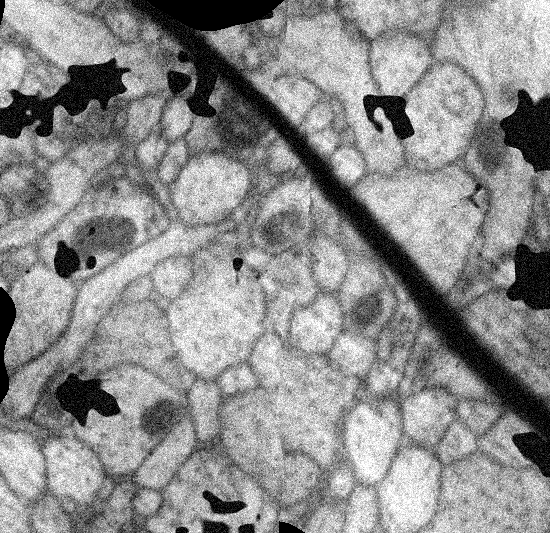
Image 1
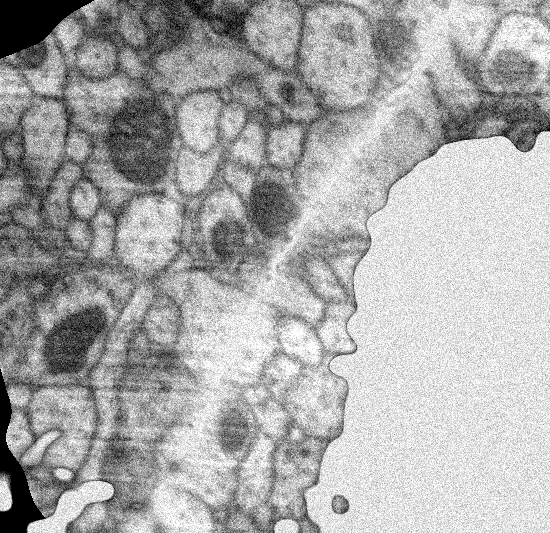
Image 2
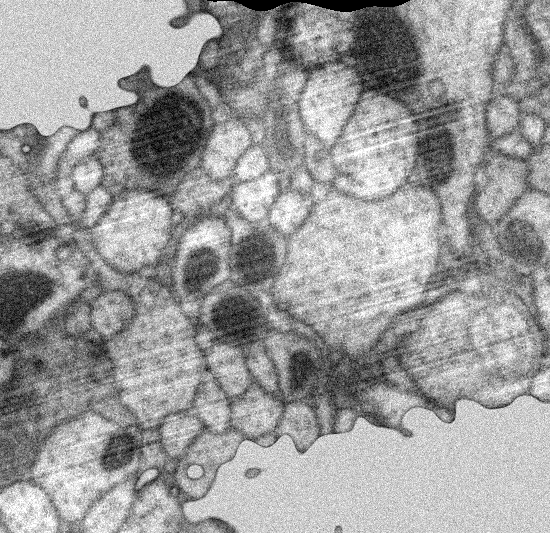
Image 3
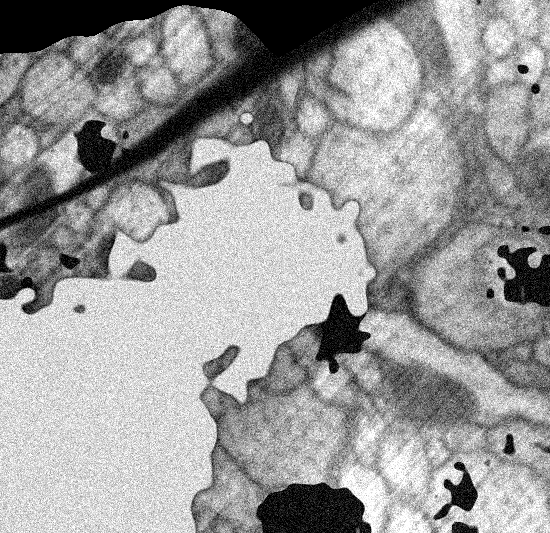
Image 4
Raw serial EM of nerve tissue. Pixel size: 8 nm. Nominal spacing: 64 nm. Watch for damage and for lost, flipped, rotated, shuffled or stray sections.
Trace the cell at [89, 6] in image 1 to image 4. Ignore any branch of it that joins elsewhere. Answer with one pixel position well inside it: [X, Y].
[4, 82]

